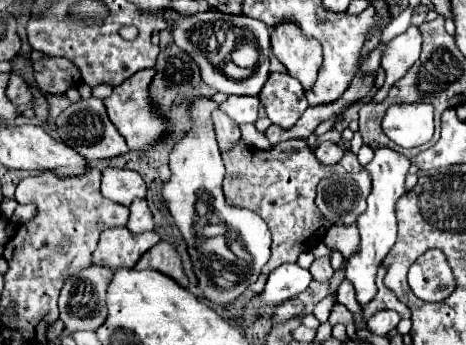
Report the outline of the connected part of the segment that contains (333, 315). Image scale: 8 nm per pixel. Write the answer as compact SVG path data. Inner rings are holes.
M336 304L332 308L332 312L330 312L330 324L344 324L344 326L348 326L348 324L354 324L354 316L352 316L352 312L348 312L346 306Z

